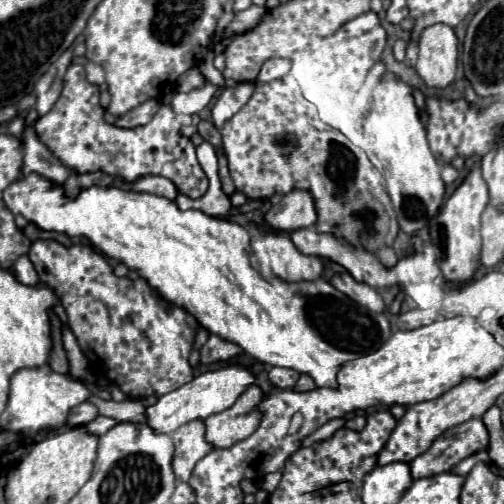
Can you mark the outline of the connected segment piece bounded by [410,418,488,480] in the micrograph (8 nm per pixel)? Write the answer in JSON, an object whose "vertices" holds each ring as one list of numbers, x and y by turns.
{"vertices":[[472,418,444,432,424,454,420,454,420,458,412,460,412,476,414,480,420,480,450,472,460,460,486,448,488,430,480,418]]}

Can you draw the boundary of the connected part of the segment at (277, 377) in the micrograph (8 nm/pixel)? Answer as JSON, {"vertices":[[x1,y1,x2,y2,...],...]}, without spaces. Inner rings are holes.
{"vertices":[[272,368,268,376,276,388,294,388,300,374,296,370,290,370,290,368]]}

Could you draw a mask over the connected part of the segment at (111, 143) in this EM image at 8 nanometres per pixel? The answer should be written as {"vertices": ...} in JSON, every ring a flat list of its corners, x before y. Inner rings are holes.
{"vertices":[[72,64,68,68,58,102,44,118,34,122,34,128,52,154,78,174,102,170,110,176,122,178,124,182,156,174,170,178,176,188,190,198,200,198,208,188,208,178,196,160,194,146,180,134,180,120,172,108,162,104,148,124,130,130,106,124,104,108,100,106,100,90,96,84,86,80,84,66,80,64]]}

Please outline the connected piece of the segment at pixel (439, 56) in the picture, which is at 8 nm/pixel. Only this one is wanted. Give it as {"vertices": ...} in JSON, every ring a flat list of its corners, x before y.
{"vertices":[[434,24,428,26,418,42,418,62,416,62,416,72,418,76,426,82,428,88,446,88,454,82,456,78,456,66,458,66,458,40,454,36,454,30,446,24]]}

